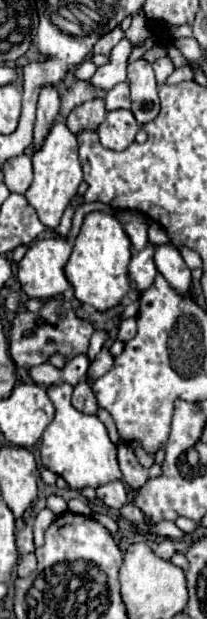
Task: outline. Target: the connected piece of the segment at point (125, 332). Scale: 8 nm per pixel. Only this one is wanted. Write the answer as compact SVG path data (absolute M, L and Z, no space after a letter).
M126 318L120 324L120 332L118 332L118 340L128 342L132 336L136 336L136 318Z

